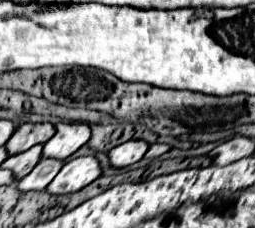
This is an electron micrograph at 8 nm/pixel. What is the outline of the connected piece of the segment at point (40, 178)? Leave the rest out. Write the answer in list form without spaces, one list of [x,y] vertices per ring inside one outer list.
[[[41,157],[39,163],[33,167],[33,171],[31,171],[29,175],[25,175],[23,179],[17,181],[17,189],[19,189],[19,191],[45,189],[45,187],[53,181],[53,177],[59,173],[61,167],[63,167],[63,161]]]

